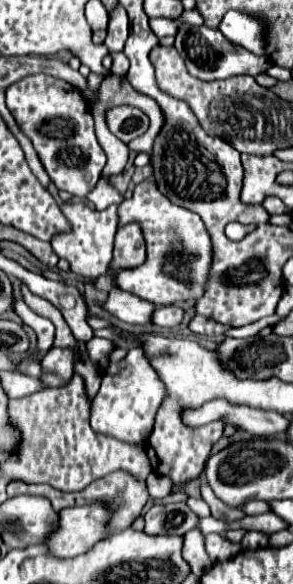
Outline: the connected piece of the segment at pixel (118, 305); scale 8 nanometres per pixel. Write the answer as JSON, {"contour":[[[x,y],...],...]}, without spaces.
{"contour":[[[112,289],[108,293],[108,299],[102,303],[102,307],[120,321],[132,325],[148,323],[154,311],[152,303],[144,303],[144,299],[136,299],[132,293],[126,293],[122,289]]]}

